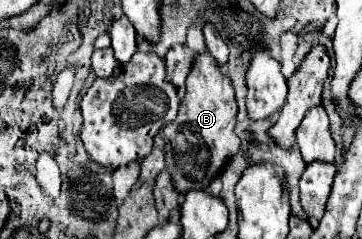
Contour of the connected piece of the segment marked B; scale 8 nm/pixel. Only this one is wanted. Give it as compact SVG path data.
M211 22L203 26L207 50L205 54L199 54L191 66L191 72L187 76L187 90L179 106L179 114L175 118L175 136L169 140L171 150L175 154L167 154L167 170L171 172L175 188L185 194L189 190L203 190L209 186L209 182L221 172L221 168L227 164L227 160L237 154L239 150L239 138L233 132L235 126L235 114L237 114L237 102L235 102L235 90L229 80L221 72L219 66L227 62L229 48L221 40L219 32L213 28Z

